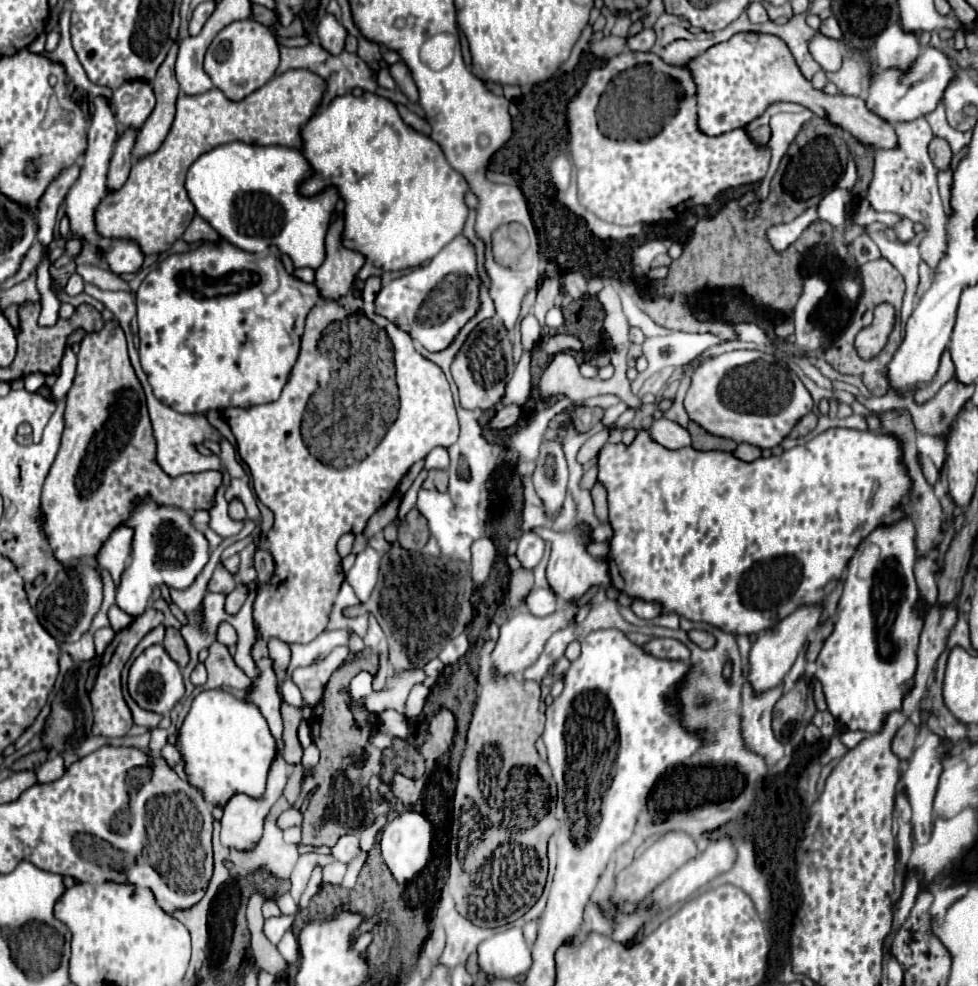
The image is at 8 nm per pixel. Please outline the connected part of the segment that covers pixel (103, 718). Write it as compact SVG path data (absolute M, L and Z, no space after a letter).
M147 609L139 619L133 619L133 623L125 629L121 629L115 639L111 641L111 645L105 649L103 657L101 657L101 667L99 667L99 675L95 681L95 687L91 691L91 703L93 703L93 713L95 713L95 723L93 723L93 733L95 735L105 735L105 737L123 737L129 733L131 725L133 725L133 717L131 711L123 699L121 693L121 671L125 667L125 663L129 661L133 649L137 647L137 643L155 627L159 627L163 623L163 615L157 609Z

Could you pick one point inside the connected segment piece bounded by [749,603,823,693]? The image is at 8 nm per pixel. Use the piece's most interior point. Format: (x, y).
(771, 657)

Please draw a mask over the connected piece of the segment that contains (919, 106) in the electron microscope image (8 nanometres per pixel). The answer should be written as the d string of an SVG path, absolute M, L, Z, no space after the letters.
M925 47L921 55L913 61L913 67L907 67L905 71L897 67L879 71L873 63L867 63L869 85L867 85L865 103L877 117L885 119L887 123L907 123L907 121L919 119L937 107L955 69L957 67L953 65L953 61L933 47Z

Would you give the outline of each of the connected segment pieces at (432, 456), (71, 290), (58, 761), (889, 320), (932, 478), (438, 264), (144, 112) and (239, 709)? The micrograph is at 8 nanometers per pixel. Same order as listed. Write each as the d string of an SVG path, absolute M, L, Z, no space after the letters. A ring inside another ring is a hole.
M435 447L427 457L425 457L425 469L447 469L449 467L449 455L445 447Z
M73 273L73 275L69 277L67 285L65 285L65 293L67 293L67 295L79 295L81 291L83 291L83 279L81 279L77 273Z
M59 755L57 757L49 757L35 773L37 773L37 783L51 783L51 781L59 779L65 773L63 759Z
M883 303L875 309L875 319L869 327L861 329L861 333L855 337L855 349L861 355L861 359L873 359L881 353L881 349L887 343L889 333L895 325L895 311L891 305Z
M920 456L919 462L921 464L922 472L930 485L935 485L940 478L940 472L928 457Z
M459 235L449 245L445 245L441 253L435 255L429 263L385 285L375 299L375 313L407 331L411 339L423 345L427 351L441 351L475 315L465 315L465 311L477 311L477 293L479 279L475 271L475 251L473 245L463 235Z
M139 79L127 81L113 93L113 105L123 127L139 129L155 107L153 87Z
M223 689L203 691L193 699L191 711L177 735L177 747L185 757L189 783L203 793L207 803L223 807L235 793L263 795L265 777L275 755L275 739L255 705Z

